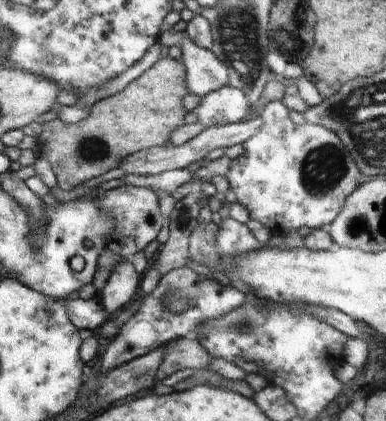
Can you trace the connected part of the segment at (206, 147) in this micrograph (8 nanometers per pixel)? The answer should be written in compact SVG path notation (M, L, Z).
M258 115L256 118L248 121L239 121L238 123L231 123L228 125L215 125L207 127L200 134L190 139L187 143L181 146L164 146L164 147L151 147L147 150L137 151L129 157L125 157L120 162L121 168L125 170L126 174L133 175L156 175L165 171L172 171L175 169L184 169L189 164L199 162L201 158L205 158L211 150L215 148L228 148L235 146L235 144L243 144L251 135L255 133L262 125L262 116Z

